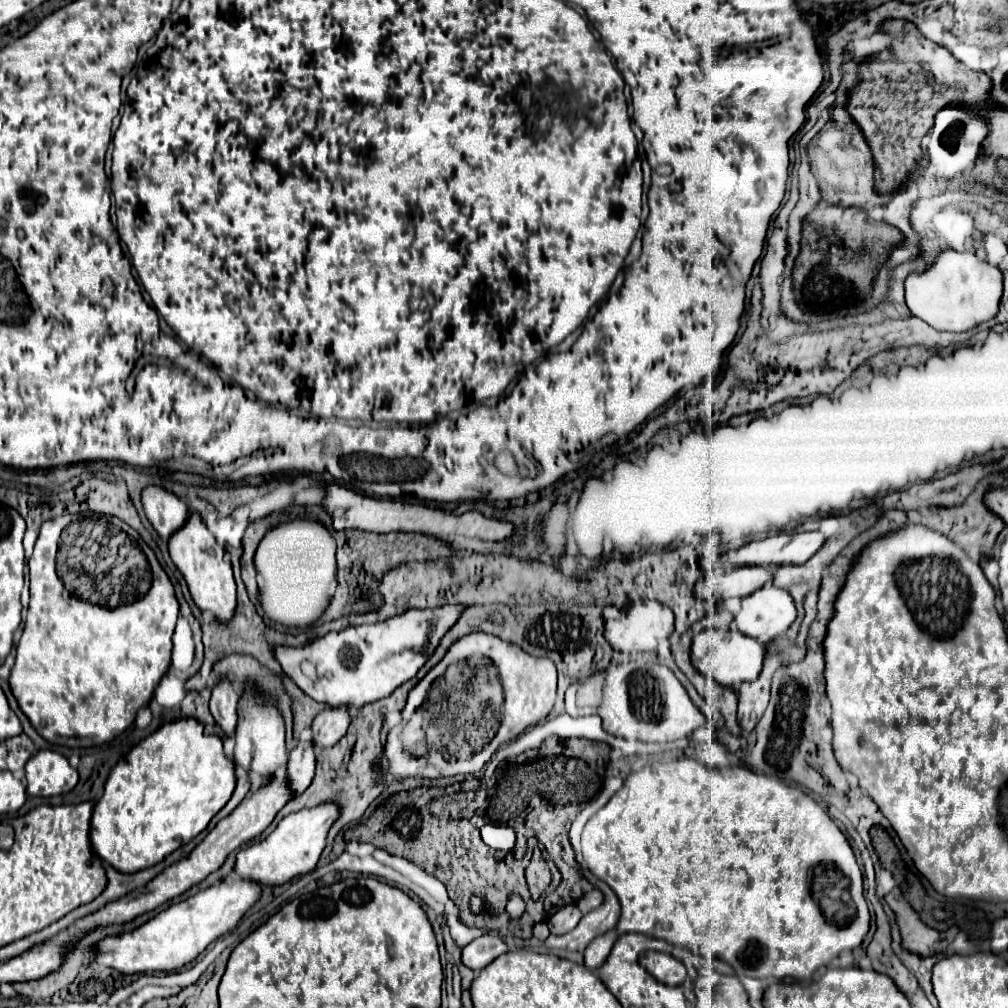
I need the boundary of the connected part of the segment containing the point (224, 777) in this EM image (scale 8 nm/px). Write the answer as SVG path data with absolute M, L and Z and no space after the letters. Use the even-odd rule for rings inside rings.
M177 720L163 724L157 732L141 740L111 770L103 796L93 806L91 816L91 850L119 872L139 872L159 864L167 854L203 832L211 818L227 804L235 788L235 764L223 754L223 740L209 736L197 720Z

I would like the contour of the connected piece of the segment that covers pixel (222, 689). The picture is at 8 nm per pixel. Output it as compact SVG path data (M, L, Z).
M227 680L217 682L211 696L211 714L227 738L231 738L237 728L237 702L239 692Z

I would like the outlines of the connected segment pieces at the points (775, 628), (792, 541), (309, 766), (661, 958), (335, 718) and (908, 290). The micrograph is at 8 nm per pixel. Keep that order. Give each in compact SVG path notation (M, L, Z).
M767 584L757 592L749 594L741 602L741 610L735 614L737 628L761 642L771 642L787 632L797 620L797 608L793 596Z
M821 532L803 534L779 534L759 542L751 542L735 552L725 554L723 566L735 564L803 564L807 562L823 544L825 536Z
M307 740L289 752L287 784L291 784L291 790L295 792L295 796L307 790L307 786L313 780L313 774L315 774L315 748Z
M649 950L641 958L643 958L641 964L647 968L647 972L653 974L663 984L675 984L677 986L687 976L685 966L679 960L675 960L673 956L669 956L669 954Z
M327 708L311 722L311 736L315 736L317 748L329 748L339 742L347 732L349 714L345 708Z
M955 250L941 252L927 272L909 274L905 280L905 300L909 310L917 318L925 320L931 328L945 332L967 332L991 320L999 310L1001 290L999 268L981 262L973 252Z

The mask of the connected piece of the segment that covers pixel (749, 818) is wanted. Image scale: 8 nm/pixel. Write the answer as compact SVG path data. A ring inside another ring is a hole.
M675 760L669 764L657 764L657 766L645 766L639 772L631 772L623 784L623 788L585 824L581 834L581 852L583 862L587 864L589 872L597 876L601 882L613 888L621 902L621 918L615 929L604 935L597 936L585 950L585 966L589 970L595 970L603 964L603 960L609 956L617 938L628 932L647 934L651 938L667 940L675 946L683 946L699 956L709 958L721 958L729 962L737 974L749 976L749 978L799 978L807 980L813 976L813 972L819 966L827 966L833 958L839 956L843 950L857 948L863 938L869 932L869 908L863 896L863 874L857 866L855 854L847 842L847 838L841 834L841 830L835 826L835 822L827 816L827 812L803 790L787 786L783 780L775 780L762 773L751 772L747 768L705 768L697 760ZM821 862L835 862L837 868L847 878L811 878L811 868L815 868Z

